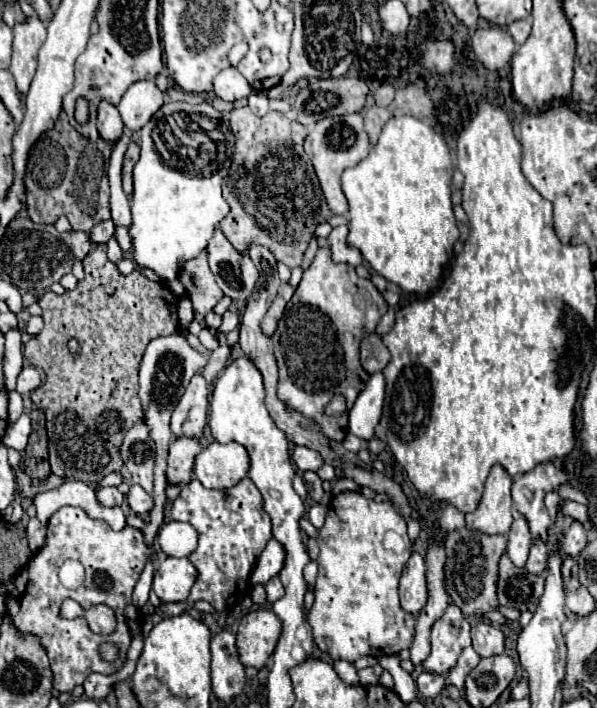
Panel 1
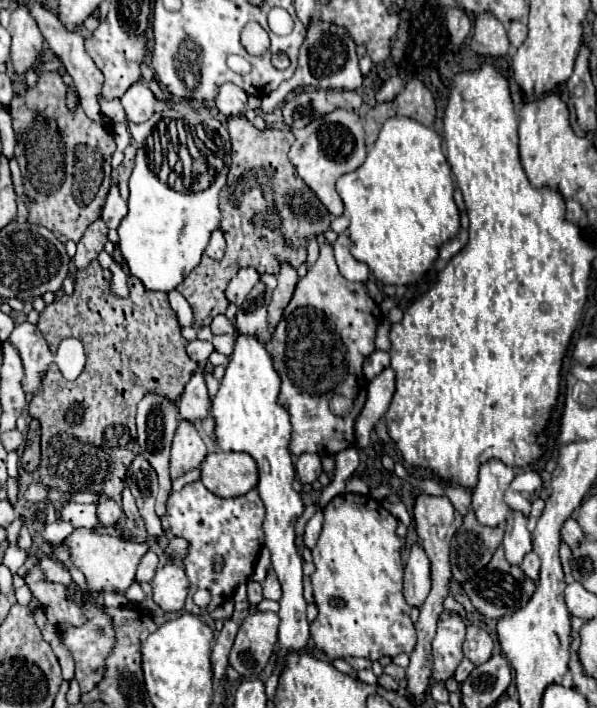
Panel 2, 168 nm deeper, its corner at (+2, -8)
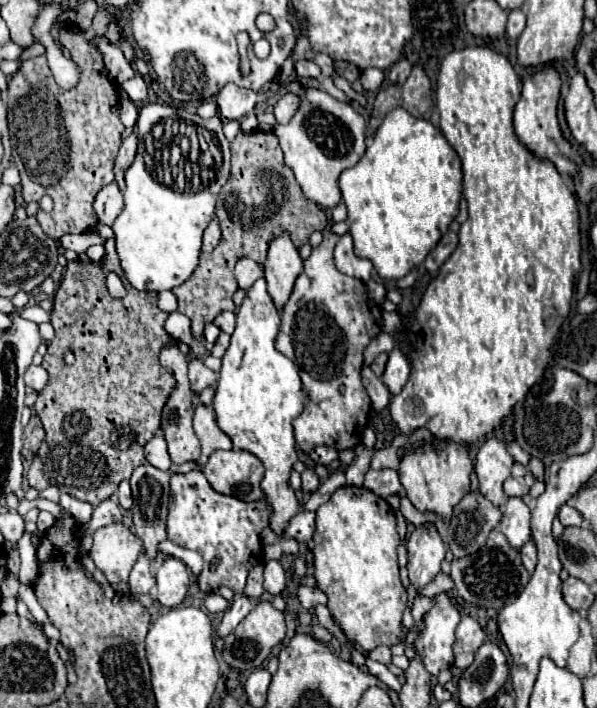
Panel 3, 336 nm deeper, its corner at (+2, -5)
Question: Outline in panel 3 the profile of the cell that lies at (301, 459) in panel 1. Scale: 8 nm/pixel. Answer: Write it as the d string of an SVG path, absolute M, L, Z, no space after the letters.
M307 468L305 472L303 472L303 486L301 486L301 490L303 492L315 492L317 488L319 488L319 478L317 478L317 474L311 470L311 468Z

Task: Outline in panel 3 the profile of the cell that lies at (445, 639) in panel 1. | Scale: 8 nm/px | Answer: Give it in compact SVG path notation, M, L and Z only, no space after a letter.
M449 594L433 596L435 606L425 612L423 628L413 640L415 654L421 658L425 670L433 676L453 664L455 628L461 622L461 614L453 608Z

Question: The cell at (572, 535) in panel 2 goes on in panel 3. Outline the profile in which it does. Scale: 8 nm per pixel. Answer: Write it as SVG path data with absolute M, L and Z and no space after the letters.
M563 504L559 508L559 520L563 526L581 526L581 514L571 506L571 504Z

